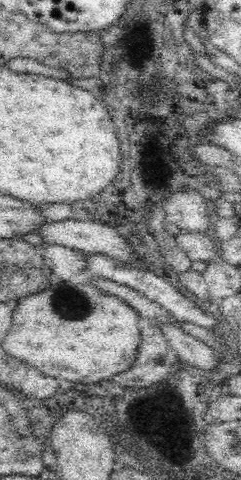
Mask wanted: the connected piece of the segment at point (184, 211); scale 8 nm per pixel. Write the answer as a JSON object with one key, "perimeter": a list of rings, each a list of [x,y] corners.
{"perimeter":[[[178,189],[171,193],[162,207],[166,221],[173,223],[180,231],[208,233],[210,229],[207,203],[200,193],[191,189]]]}

